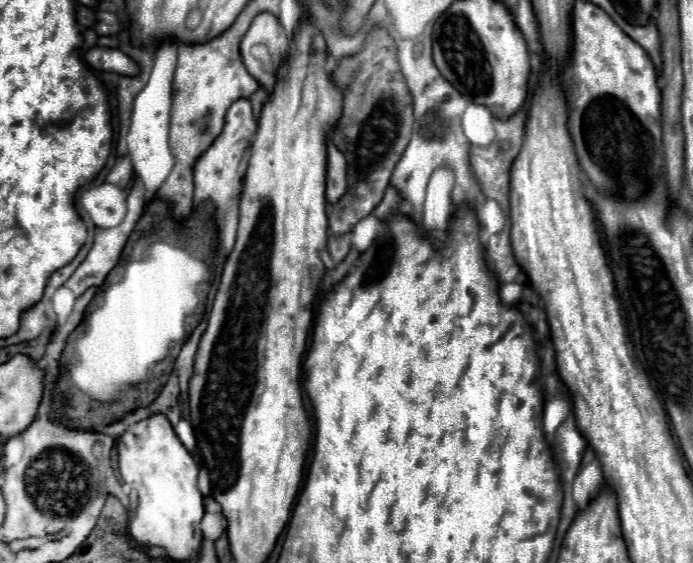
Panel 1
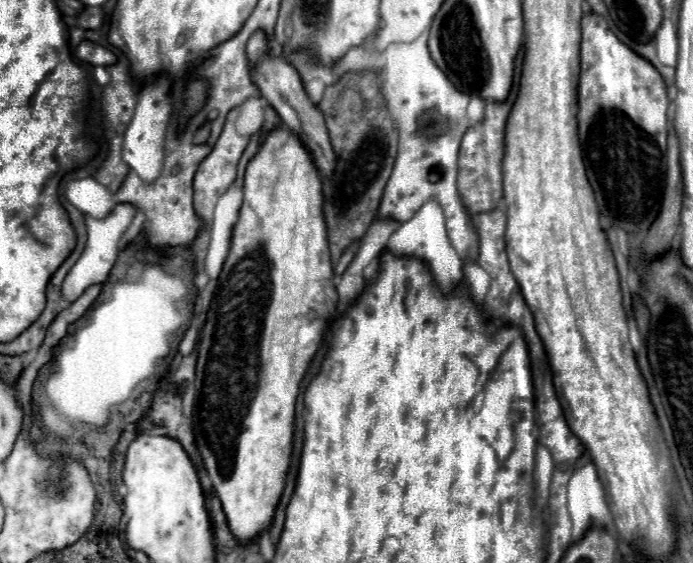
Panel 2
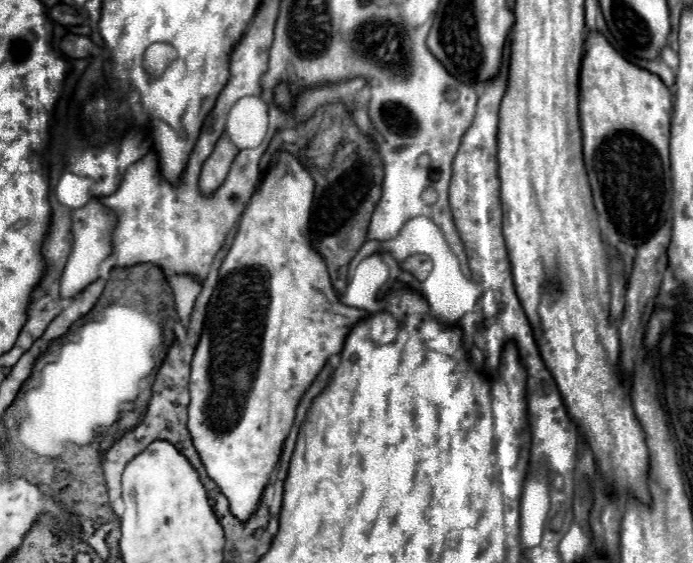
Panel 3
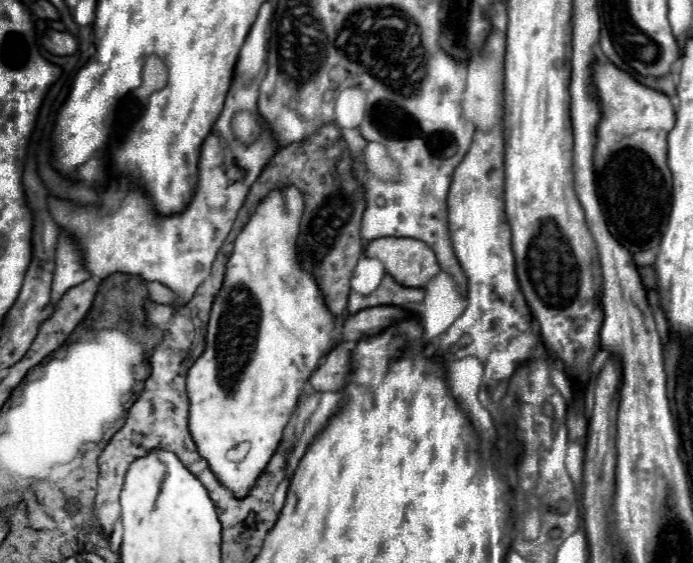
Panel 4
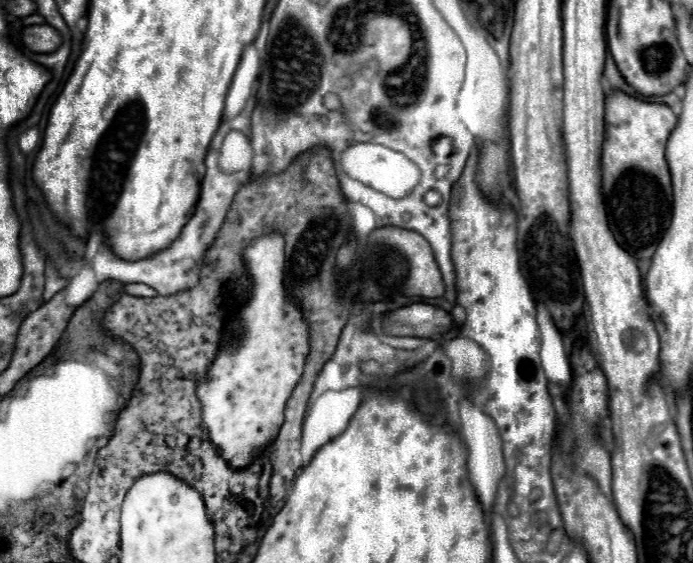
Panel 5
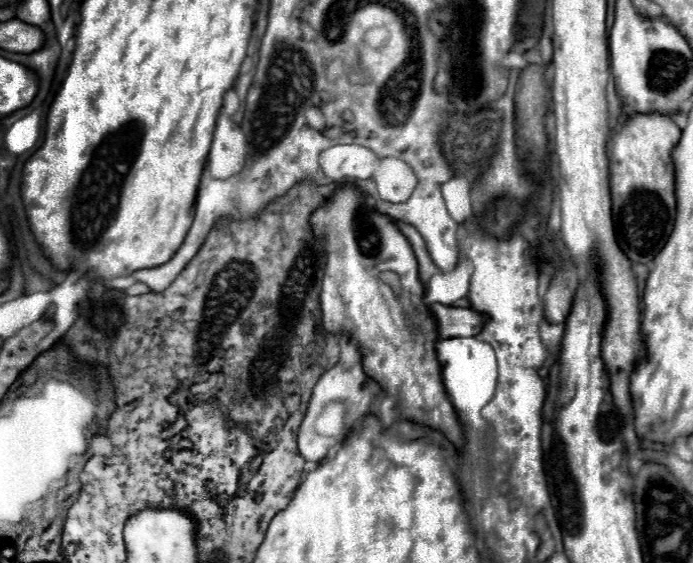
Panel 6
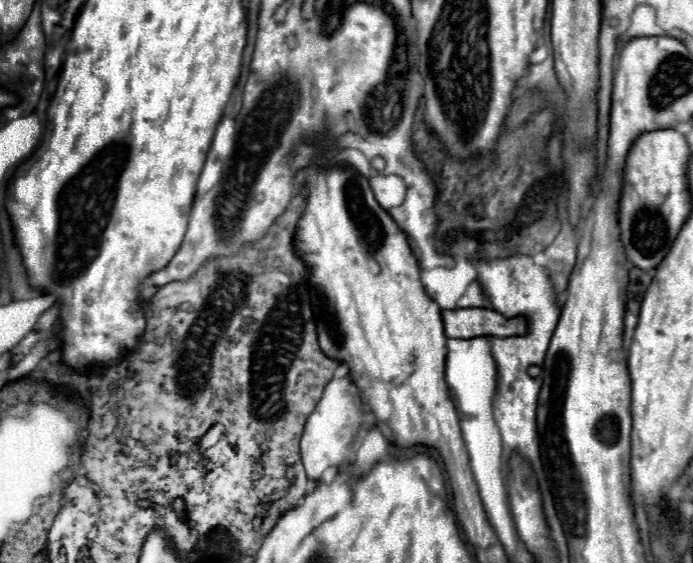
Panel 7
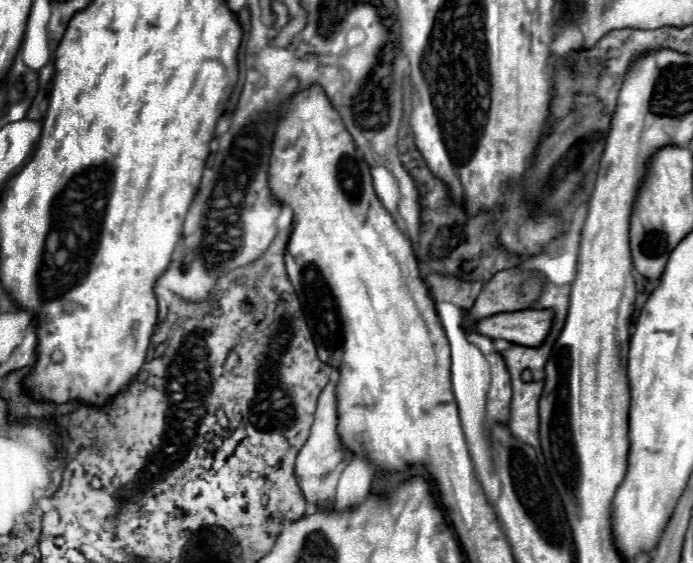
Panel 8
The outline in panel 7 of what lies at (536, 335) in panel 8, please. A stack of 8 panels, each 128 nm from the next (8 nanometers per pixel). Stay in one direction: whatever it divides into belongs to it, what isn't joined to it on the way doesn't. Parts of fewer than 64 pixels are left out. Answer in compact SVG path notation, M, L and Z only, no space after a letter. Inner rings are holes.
M460 308L460 310L444 310L444 332L448 338L478 338L478 336L524 336L528 330L528 320L524 316L518 318L504 318L500 312L484 310L484 308Z

